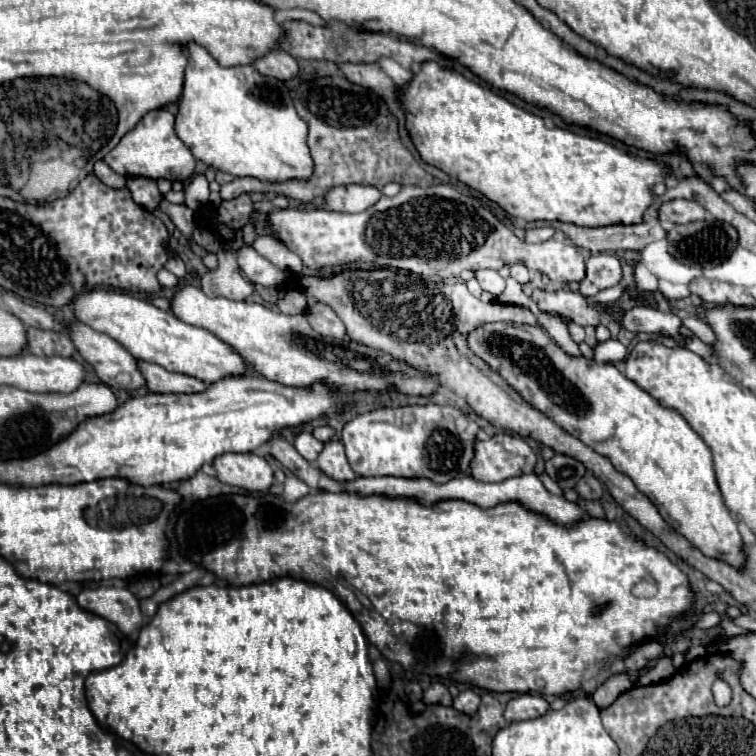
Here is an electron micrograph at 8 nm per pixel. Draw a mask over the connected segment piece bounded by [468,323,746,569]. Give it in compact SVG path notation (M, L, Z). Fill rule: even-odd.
M486 323L468 335L468 349L516 389L522 399L550 415L566 433L606 455L616 471L628 473L634 485L660 507L662 517L694 547L736 569L744 567L742 537L732 521L712 467L708 445L676 409L662 407L650 393L624 377L612 363L596 363L564 353L540 327Z

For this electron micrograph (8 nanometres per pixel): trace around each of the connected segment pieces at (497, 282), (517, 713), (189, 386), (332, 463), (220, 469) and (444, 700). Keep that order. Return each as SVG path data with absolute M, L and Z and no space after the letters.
M478 269L476 279L484 291L504 291L504 279L494 269Z
M526 693L526 695L516 695L514 699L508 701L504 717L506 717L508 723L512 723L512 721L524 721L524 719L540 717L548 709L550 709L550 705L548 705L548 701L544 697Z
M138 361L138 369L142 371L146 387L152 393L200 393L206 389L204 381L190 375L166 371L164 367L154 363Z
M328 441L320 453L320 457L316 459L316 467L336 479L336 481L352 481L356 479L356 473L350 469L346 453L344 453L344 445L340 441Z
M224 453L216 457L212 465L222 483L236 485L246 491L268 491L274 481L272 467L256 453Z
M432 683L426 691L424 691L424 699L422 699L426 705L432 705L432 703L442 703L442 705L452 705L452 697L448 693L448 689L442 685L442 683Z

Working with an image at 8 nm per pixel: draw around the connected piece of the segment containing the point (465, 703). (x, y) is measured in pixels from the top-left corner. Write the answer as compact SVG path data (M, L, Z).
M470 689L462 691L462 693L454 699L454 709L462 711L462 713L468 713L468 715L476 713L476 711L478 711L478 705L480 705L480 697L478 697L474 691L470 691Z

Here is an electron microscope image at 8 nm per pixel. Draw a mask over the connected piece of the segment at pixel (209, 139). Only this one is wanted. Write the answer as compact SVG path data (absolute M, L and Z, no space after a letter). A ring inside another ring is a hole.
M188 45L190 57L186 67L184 91L178 103L176 135L192 151L196 159L216 171L230 173L232 177L254 177L264 183L280 183L290 179L310 179L314 161L306 143L306 121L296 113L294 101L286 85L274 77L260 75L252 65L220 67L214 57L200 45Z

